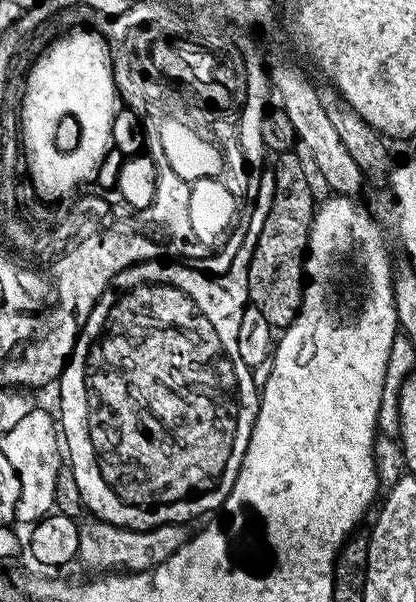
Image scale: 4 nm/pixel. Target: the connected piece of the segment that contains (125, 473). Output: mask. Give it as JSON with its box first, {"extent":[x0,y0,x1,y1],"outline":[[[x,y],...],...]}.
{"extent":[56,170,274,530],"outline":[[[266,170],[259,175],[259,192],[252,196],[254,209],[250,212],[250,221],[244,225],[244,242],[240,242],[240,250],[236,250],[236,258],[226,272],[217,275],[203,271],[201,267],[191,266],[186,262],[170,262],[165,264],[162,258],[144,260],[125,268],[114,276],[113,286],[92,306],[88,318],[82,324],[78,340],[70,352],[66,369],[56,381],[58,396],[62,399],[62,420],[60,416],[60,432],[64,437],[64,448],[68,453],[68,466],[72,474],[76,474],[76,486],[80,486],[80,494],[85,511],[91,517],[108,522],[117,528],[128,530],[148,530],[165,524],[186,524],[205,512],[221,509],[228,498],[232,486],[236,482],[236,474],[240,474],[240,462],[244,462],[244,454],[248,450],[248,442],[252,438],[252,426],[258,413],[260,388],[254,384],[253,371],[240,358],[238,335],[240,334],[240,318],[248,306],[248,266],[252,254],[256,250],[256,242],[260,238],[260,230],[264,230],[264,218],[268,218],[268,210],[272,210],[274,197],[274,174]]]}

